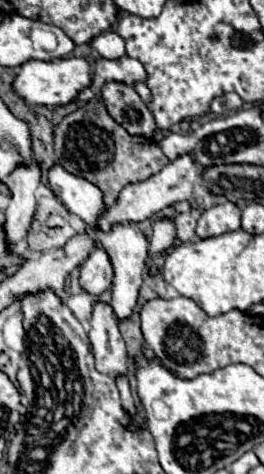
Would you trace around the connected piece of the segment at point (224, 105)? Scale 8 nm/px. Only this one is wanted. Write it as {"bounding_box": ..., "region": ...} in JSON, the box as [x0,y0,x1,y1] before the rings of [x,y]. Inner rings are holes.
{"bounding_box":[211,94,243,116],"region":[[[223,94],[223,96],[219,96],[219,98],[215,98],[211,102],[211,112],[221,116],[221,114],[227,114],[231,110],[239,110],[241,106],[243,106],[243,100],[239,96],[235,96],[235,94]]]}

